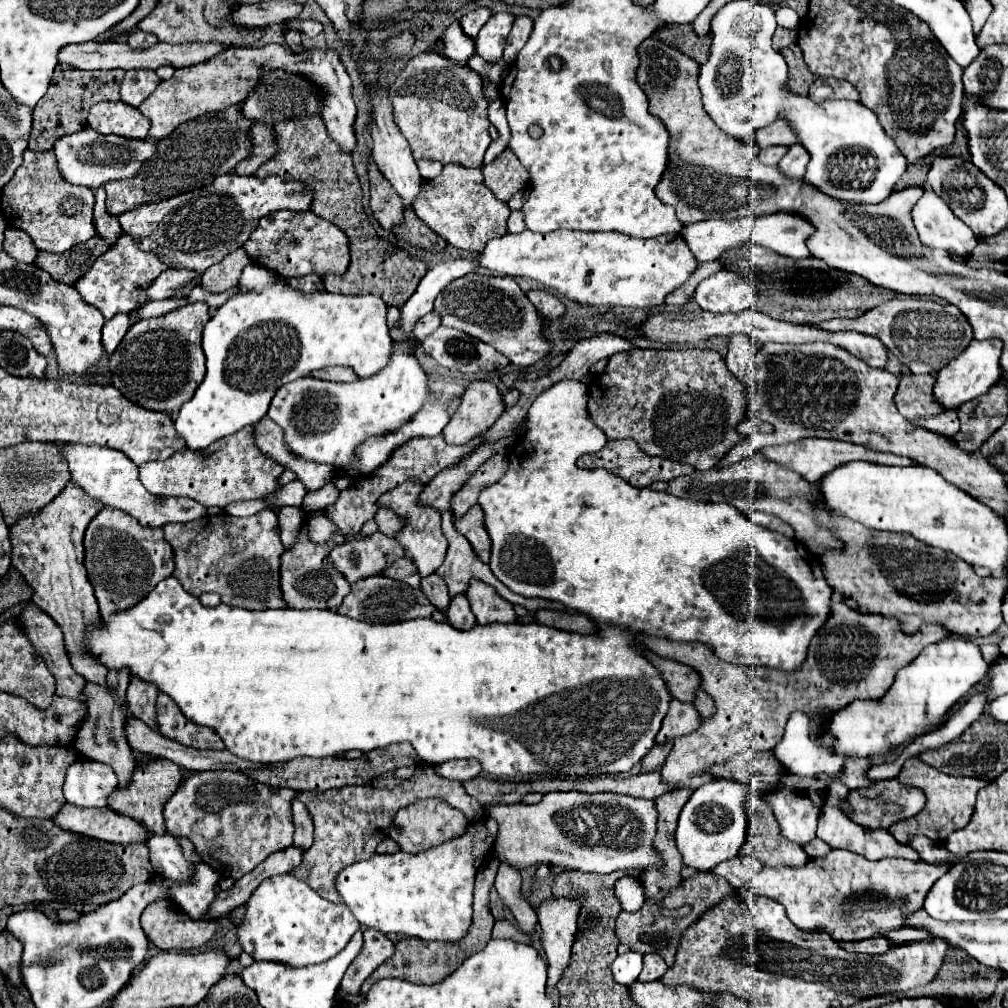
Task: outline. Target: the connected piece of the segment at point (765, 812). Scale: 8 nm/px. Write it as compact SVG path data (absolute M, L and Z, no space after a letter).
M750 800L746 804L750 816L748 838L740 854L756 856L762 866L804 866L808 862L808 854L802 846L792 844L782 836L776 818L772 816L772 808L760 800Z

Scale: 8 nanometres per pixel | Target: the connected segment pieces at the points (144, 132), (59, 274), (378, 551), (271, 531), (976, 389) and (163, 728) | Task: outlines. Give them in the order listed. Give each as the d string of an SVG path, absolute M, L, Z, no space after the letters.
M100 102L90 110L88 124L100 134L118 134L126 138L148 138L150 122L138 108L124 102Z
M94 236L86 240L84 244L76 244L72 250L66 250L62 254L50 254L50 252L38 252L34 264L42 270L46 270L54 280L64 284L76 284L80 276L84 276L96 258L108 250L108 244Z
M374 532L366 538L356 538L332 548L328 560L350 582L382 576L382 570L404 556L404 548L390 536Z
M262 510L248 518L236 518L228 514L206 514L194 522L186 524L164 524L164 538L174 552L174 574L180 580L182 588L200 596L204 592L216 592L224 604L240 606L246 610L266 610L266 608L284 608L280 598L280 557L285 552L279 536L278 516L273 510Z
M972 340L970 346L956 358L952 360L948 366L944 366L938 372L938 382L934 386L934 398L944 406L944 408L958 408L960 404L974 400L982 394L986 394L990 390L990 386L994 386L1002 374L1000 368L1000 352L1002 352L1000 340Z
M160 692L156 702L156 722L160 726L160 734L172 740L180 740L184 746L200 748L200 750L224 750L224 744L212 728L198 726L190 722L178 708L178 704L164 692Z

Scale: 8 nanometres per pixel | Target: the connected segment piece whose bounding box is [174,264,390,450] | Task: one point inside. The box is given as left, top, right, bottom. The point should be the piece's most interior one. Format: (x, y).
(270, 334)

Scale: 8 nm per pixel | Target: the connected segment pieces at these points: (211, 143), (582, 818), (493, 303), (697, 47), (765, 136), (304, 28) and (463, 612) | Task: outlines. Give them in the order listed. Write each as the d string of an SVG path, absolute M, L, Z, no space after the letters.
M240 104L224 112L204 114L198 120L190 120L182 124L172 132L172 136L158 140L156 154L148 162L144 162L144 166L134 178L104 184L108 214L118 218L122 212L128 212L136 206L148 202L160 202L164 198L172 198L188 190L204 188L216 176L228 174L240 160L248 156L250 126L252 120L240 116Z
M548 792L544 794L542 802L530 804L496 804L488 806L486 814L496 818L500 824L498 840L494 844L494 856L500 862L516 870L526 870L540 864L554 864L562 870L580 870L590 874L610 874L618 870L640 870L646 872L648 868L664 868L662 856L654 850L654 836L658 814L654 808L654 800L634 798L626 794L612 794L612 792Z
M468 274L456 278L448 290L440 292L434 302L434 312L442 316L442 324L462 330L502 352L514 366L530 366L538 362L548 350L548 342L542 338L542 322L536 316L536 308L520 286L508 276Z
M670 24L658 30L656 34L660 40L676 46L680 52L684 52L686 56L690 56L692 60L696 60L698 64L704 64L708 60L708 52L710 52L710 40L712 34L706 36L698 36L692 28L692 24Z
M776 122L774 126L762 128L760 132L755 134L755 142L758 148L766 148L766 146L776 146L776 144L784 144L784 146L792 146L796 142L796 138L792 136L792 132L786 128L786 124Z
M290 20L290 22L286 22L286 26L288 26L288 28L294 28L294 30L304 32L304 34L308 34L310 38L314 38L314 36L318 36L318 34L322 32L322 24L320 24L320 22L316 22L316 20L304 20L304 22Z
M452 596L446 614L448 614L448 622L454 628L468 630L468 628L472 628L472 624L476 624L472 610L470 610L470 602L466 596Z

